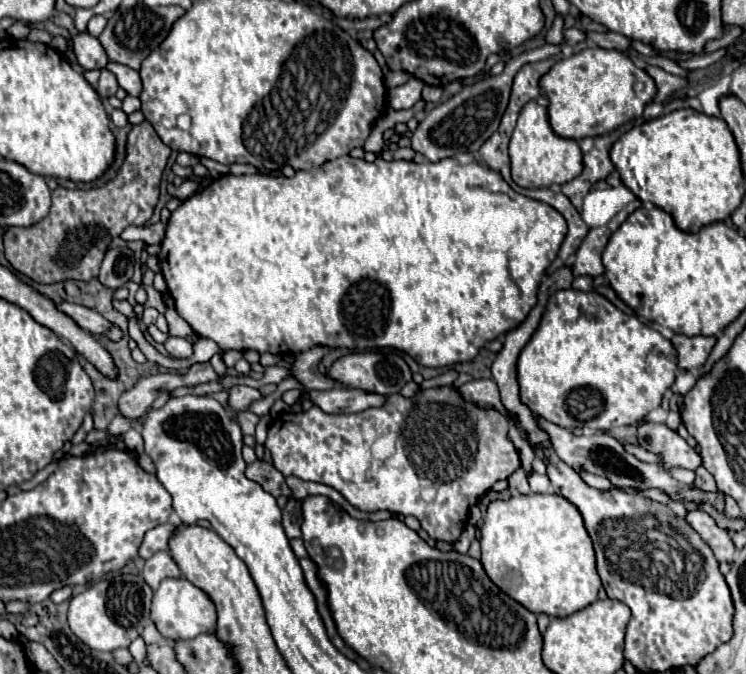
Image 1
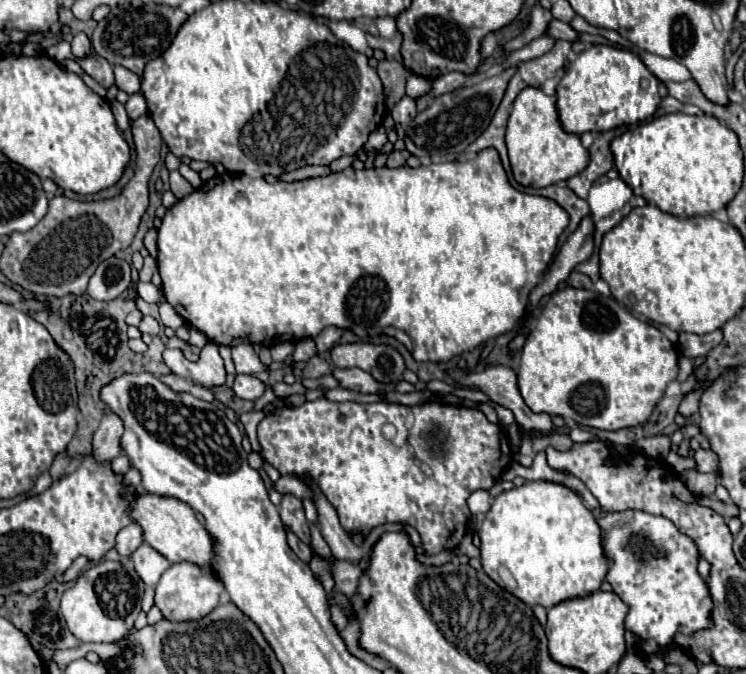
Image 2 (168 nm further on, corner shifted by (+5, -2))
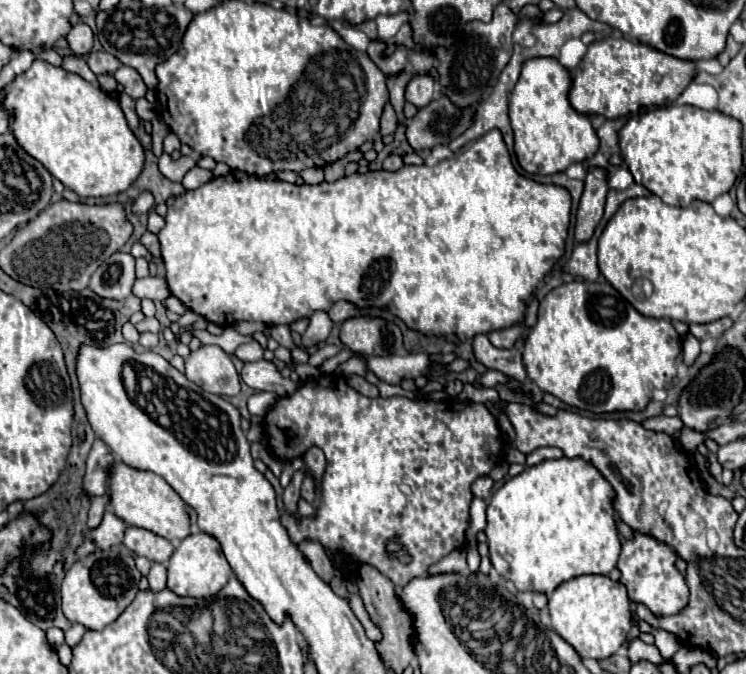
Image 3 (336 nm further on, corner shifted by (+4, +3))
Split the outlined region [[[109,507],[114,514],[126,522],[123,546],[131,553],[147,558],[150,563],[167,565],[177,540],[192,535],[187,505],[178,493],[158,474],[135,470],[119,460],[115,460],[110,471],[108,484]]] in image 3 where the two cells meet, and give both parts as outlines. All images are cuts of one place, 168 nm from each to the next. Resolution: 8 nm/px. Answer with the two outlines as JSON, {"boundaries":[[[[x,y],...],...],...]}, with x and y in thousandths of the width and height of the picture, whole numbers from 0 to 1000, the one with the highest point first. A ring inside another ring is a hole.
{"boundaries":[[[[154,682],[147,699],[145,726],[146,752],[169,774],[170,782],[192,783],[225,803],[244,801],[259,792],[255,766],[249,760],[251,749],[217,706],[206,700],[181,697],[166,685]]],[[[170,782],[165,794],[165,810],[181,823],[197,828],[201,835],[224,838],[235,809],[233,801],[225,803],[192,783]]]]}

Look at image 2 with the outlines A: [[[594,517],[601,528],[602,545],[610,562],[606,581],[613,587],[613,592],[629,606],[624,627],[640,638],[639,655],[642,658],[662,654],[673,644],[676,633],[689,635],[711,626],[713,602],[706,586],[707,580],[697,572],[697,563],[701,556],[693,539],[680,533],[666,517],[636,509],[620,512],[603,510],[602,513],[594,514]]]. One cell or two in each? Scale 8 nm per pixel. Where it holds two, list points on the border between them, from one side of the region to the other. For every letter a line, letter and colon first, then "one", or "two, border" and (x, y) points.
A: one

